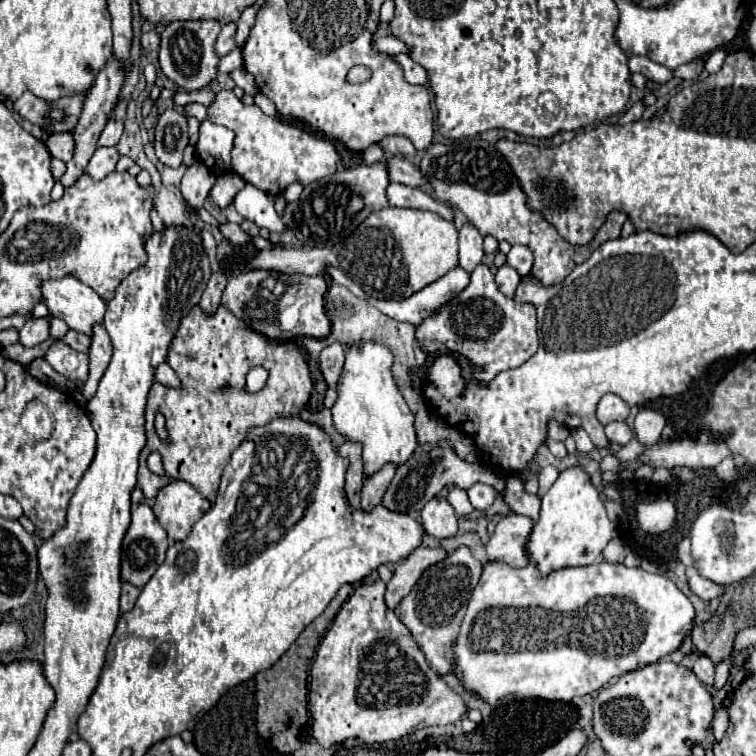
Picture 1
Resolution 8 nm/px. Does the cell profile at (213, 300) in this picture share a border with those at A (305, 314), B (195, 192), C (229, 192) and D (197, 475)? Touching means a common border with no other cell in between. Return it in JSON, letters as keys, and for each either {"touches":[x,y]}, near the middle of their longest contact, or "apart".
{"A":{"touches":[224,288]},"B":"apart","C":"apart","D":{"touches":[205,313]}}

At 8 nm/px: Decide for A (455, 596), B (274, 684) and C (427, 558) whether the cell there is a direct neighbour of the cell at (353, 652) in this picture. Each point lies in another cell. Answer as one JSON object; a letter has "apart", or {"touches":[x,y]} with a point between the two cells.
{"A":{"touches":[415,643]},"B":{"touches":[315,654]},"C":{"touches":[383,599]}}

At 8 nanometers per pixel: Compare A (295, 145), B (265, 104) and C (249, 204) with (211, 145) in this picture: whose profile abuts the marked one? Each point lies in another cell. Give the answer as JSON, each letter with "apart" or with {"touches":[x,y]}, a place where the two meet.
{"A":{"touches":[233,138]},"B":"apart","C":"apart"}

